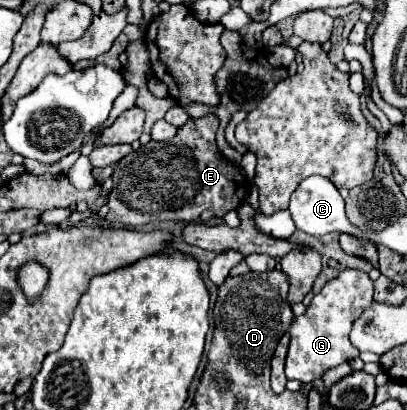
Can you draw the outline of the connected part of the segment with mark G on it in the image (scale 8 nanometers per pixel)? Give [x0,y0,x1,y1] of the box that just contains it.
[284,269,374,385]

